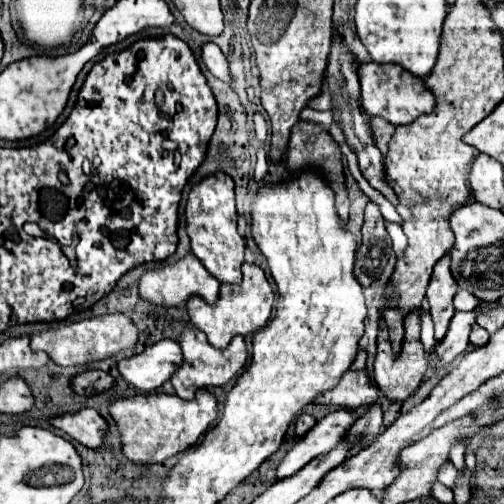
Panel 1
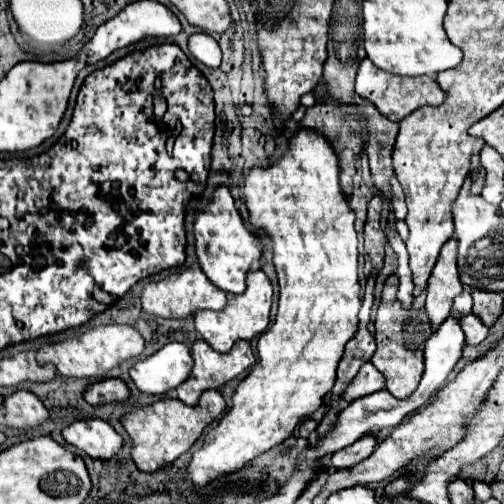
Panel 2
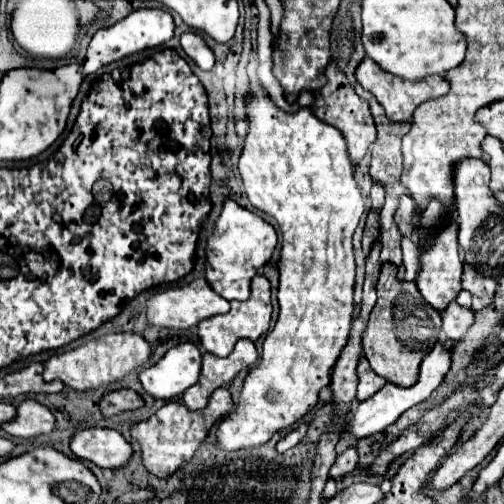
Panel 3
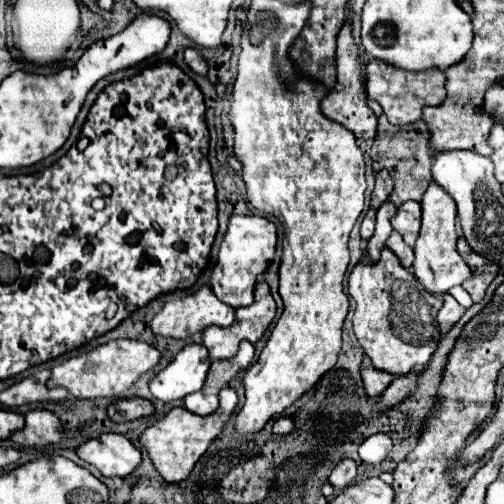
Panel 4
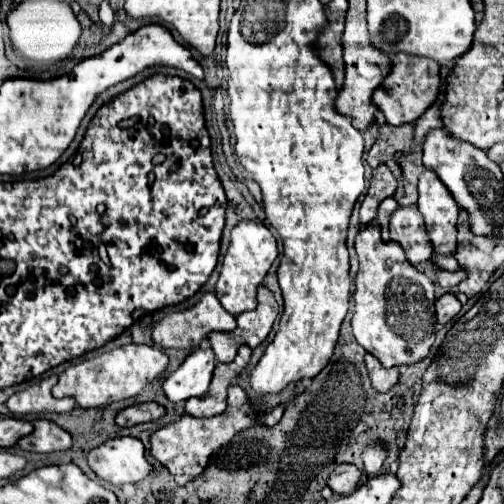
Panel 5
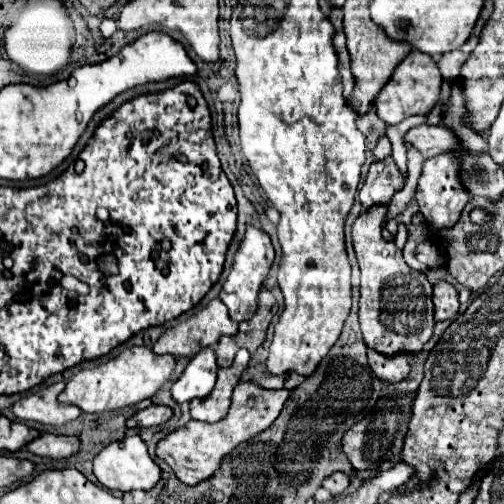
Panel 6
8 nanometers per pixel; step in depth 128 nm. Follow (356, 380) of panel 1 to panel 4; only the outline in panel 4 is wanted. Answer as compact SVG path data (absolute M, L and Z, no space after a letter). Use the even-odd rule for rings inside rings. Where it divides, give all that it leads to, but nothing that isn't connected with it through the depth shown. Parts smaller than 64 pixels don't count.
M364 356L362 360L362 382L366 388L368 396L380 396L384 392L384 388L388 388L388 384L392 382L392 376L388 376L388 372L380 372L376 368L372 368L372 362L368 360L368 356Z

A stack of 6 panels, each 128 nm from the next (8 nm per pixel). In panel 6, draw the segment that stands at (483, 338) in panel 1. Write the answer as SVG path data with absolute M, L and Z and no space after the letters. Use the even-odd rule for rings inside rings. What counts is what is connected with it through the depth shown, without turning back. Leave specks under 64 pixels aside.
M438 280L434 284L432 300L434 300L434 318L436 320L448 320L448 318L456 316L458 306L460 306L458 290L450 282Z

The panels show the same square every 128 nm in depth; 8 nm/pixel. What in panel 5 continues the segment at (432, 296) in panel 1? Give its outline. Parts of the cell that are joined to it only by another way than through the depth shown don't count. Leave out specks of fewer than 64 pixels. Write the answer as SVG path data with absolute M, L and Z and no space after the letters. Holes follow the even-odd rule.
M424 170L418 182L418 210L424 216L428 238L438 254L454 254L458 204L432 170ZM460 268L458 272L446 272L446 270L438 270L436 272L438 274L438 278L436 278L436 282L442 286L442 288L452 288L452 286L456 286L456 284L460 284L464 278L466 278L466 272Z

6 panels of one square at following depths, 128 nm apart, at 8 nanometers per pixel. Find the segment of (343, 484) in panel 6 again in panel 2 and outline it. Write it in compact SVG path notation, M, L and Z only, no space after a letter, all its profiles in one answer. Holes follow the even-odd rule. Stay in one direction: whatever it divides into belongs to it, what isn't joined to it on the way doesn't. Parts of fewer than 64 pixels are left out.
M368 434L368 436L360 438L360 440L356 440L354 444L350 444L346 448L334 452L332 458L330 458L332 468L352 468L360 460L368 458L374 448L376 448L376 436Z

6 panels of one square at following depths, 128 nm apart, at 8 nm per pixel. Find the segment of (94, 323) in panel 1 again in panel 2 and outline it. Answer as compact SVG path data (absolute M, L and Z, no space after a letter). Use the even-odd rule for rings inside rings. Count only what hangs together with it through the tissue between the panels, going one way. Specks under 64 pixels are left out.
M110 324L110 326L98 326L92 330L86 330L84 334L76 338L62 340L52 346L44 346L36 352L36 360L40 364L54 364L56 370L66 378L96 378L102 380L106 374L120 366L122 362L130 358L138 358L144 352L144 338L134 326L126 324Z

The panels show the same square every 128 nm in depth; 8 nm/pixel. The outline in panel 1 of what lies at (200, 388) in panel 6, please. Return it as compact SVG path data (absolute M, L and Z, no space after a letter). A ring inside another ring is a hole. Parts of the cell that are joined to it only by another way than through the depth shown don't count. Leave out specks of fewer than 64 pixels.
M160 340L154 346L146 348L142 354L136 354L118 364L120 374L142 392L158 390L166 380L172 378L172 372L180 368L184 356L176 340Z

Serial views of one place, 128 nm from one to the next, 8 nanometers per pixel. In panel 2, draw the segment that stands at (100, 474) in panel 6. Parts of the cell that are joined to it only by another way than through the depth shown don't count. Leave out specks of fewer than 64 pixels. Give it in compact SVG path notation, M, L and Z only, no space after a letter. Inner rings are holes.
M98 418L74 422L62 430L62 436L68 444L96 460L110 460L124 446L122 436L108 422Z

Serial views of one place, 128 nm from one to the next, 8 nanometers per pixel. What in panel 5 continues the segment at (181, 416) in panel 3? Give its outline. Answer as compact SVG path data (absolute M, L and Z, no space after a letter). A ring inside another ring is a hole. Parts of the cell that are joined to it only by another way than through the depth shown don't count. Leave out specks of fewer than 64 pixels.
M232 384L228 388L228 408L224 410L224 414L218 414L218 416L212 416L212 418L182 416L174 424L164 426L164 428L160 428L158 432L152 434L152 438L150 438L150 452L152 452L152 456L158 462L162 462L170 470L174 480L180 486L184 486L190 480L194 480L198 474L202 474L206 470L206 466L208 466L210 456L218 448L226 446L238 432L242 432L242 430L246 430L250 426L256 426L256 424L274 426L282 418L282 412L284 412L284 408L276 406L272 412L256 414L252 410L252 402L250 402L248 394L238 384Z

